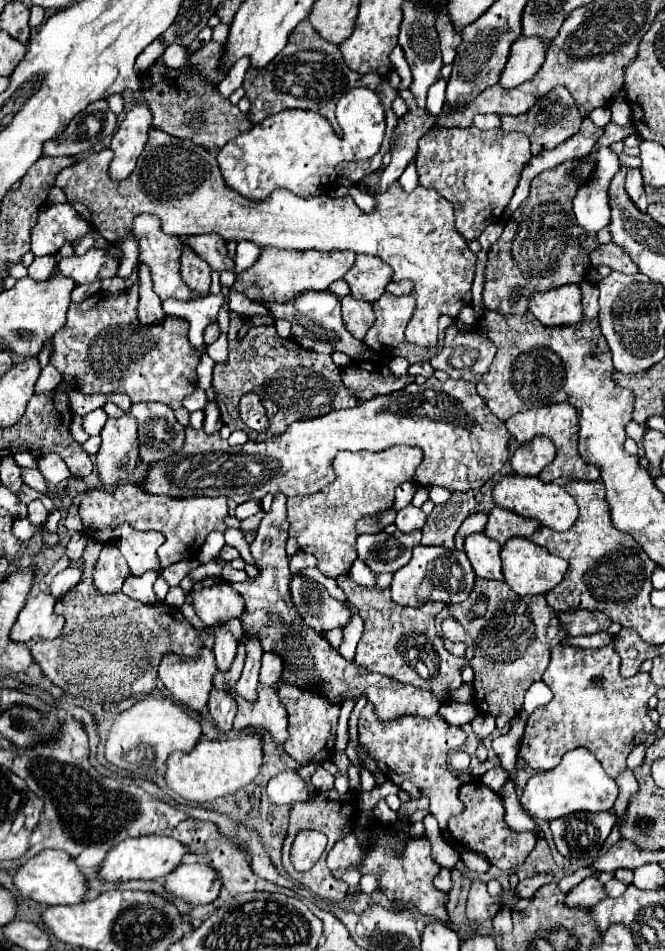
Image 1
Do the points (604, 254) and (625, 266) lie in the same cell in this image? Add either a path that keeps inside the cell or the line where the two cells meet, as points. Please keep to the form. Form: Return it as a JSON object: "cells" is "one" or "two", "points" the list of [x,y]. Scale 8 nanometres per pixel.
{"cells":"one","points":[[614,260]]}

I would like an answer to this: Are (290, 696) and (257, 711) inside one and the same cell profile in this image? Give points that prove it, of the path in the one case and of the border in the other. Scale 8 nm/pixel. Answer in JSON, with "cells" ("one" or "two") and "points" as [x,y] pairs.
{"cells":"two","points":[[276,686],[276,688],[278,689],[279,699],[281,700],[281,703],[283,703],[283,705],[286,707],[288,713],[289,738],[282,744]]}

